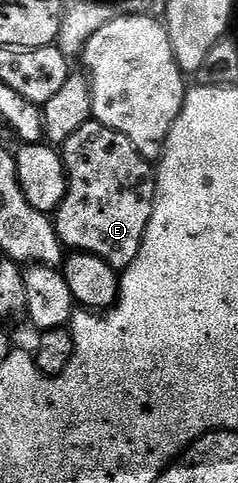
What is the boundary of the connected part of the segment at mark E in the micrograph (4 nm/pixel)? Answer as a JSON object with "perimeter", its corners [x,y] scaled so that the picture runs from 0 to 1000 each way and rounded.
{"perimeter":[[[378,248],[294,282],[294,290],[261,296],[269,352],[286,358],[286,404],[227,445],[235,487],[252,503],[290,520],[340,526],[391,526],[445,547],[462,547],[492,563],[517,563],[580,530],[597,513],[597,497],[613,489],[613,472],[630,464],[630,447],[655,420],[655,352],[643,337],[513,282],[513,273],[479,273],[479,265],[445,265],[445,257]]]}

